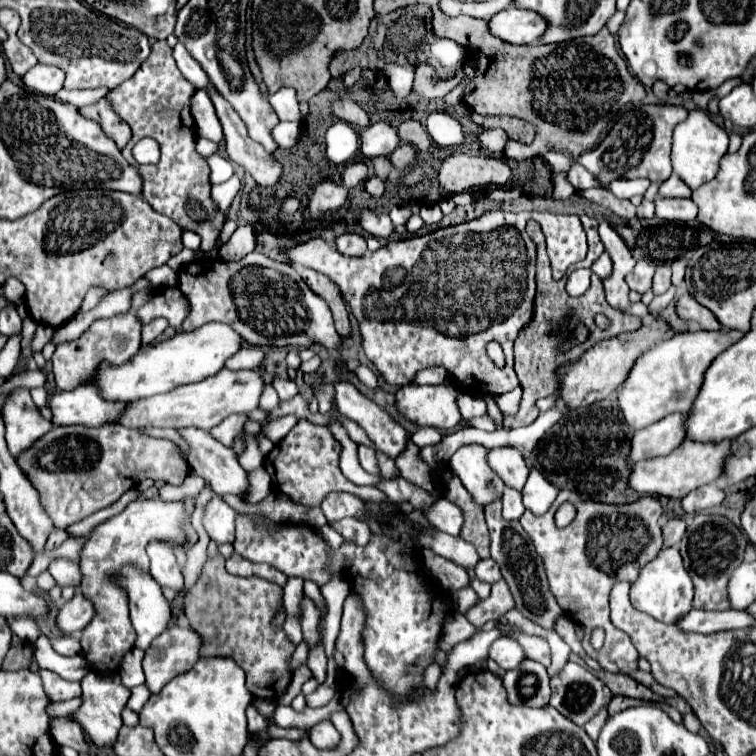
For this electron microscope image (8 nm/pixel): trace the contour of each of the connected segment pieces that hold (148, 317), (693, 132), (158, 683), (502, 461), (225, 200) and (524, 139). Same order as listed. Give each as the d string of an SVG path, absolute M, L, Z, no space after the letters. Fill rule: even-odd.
M169 287L164 288L164 292L155 294L151 300L142 305L142 309L138 309L138 319L142 321L142 325L146 325L156 317L164 317L168 319L172 329L182 331L182 321L188 317L188 313L190 313L188 298L178 287Z
M692 109L688 111L686 121L678 123L674 127L674 143L672 143L672 167L674 173L680 175L680 179L690 187L696 189L704 185L706 181L714 179L718 171L718 161L724 157L728 149L728 131L720 125L716 125L704 109Z
M172 625L160 633L142 659L148 691L158 693L170 679L190 669L200 657L198 651L200 637L188 627Z
M516 447L490 449L488 461L490 461L490 467L504 479L506 485L522 491L526 477L528 477L528 467L524 463L520 449L516 449Z
M234 175L226 183L220 183L220 185L212 187L212 201L216 203L216 207L220 211L226 211L238 191L240 191L240 179Z
M468 111L468 117L480 127L502 127L510 139L530 145L534 139L534 127L516 117L482 117L476 111Z

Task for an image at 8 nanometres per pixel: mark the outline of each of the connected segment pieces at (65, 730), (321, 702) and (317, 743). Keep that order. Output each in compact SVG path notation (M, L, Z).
M68 717L62 719L54 719L50 723L50 735L54 737L54 741L58 745L68 745L72 749L76 749L78 753L88 753L90 751L90 741L86 739L86 735L82 733L82 727L74 721L70 721Z
M320 685L314 693L306 695L306 705L308 705L308 707L324 707L324 705L328 705L328 701L330 701L332 697L334 697L332 687Z
M320 721L318 725L314 725L308 731L308 735L310 735L312 745L318 749L332 749L340 741L340 733L336 731L336 727L330 721Z

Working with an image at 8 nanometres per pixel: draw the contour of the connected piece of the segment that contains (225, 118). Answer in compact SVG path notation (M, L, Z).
M208 83L206 89L208 89L208 95L210 95L210 99L212 99L214 107L216 107L216 115L218 115L218 119L220 119L220 123L222 123L222 129L224 129L224 141L226 141L226 153L228 153L228 157L230 157L234 163L242 165L242 167L254 177L254 181L256 181L258 185L262 185L262 187L272 187L272 185L276 185L276 181L280 179L280 173L282 173L280 163L278 163L260 143L256 143L256 141L250 139L246 123L238 117L238 113L234 111L234 107L216 91L216 87L214 87L212 83Z

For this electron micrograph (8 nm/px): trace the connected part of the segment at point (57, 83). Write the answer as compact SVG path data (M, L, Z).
M34 65L24 77L22 83L26 91L38 93L44 97L54 97L56 91L62 89L64 83L64 71L54 65Z

